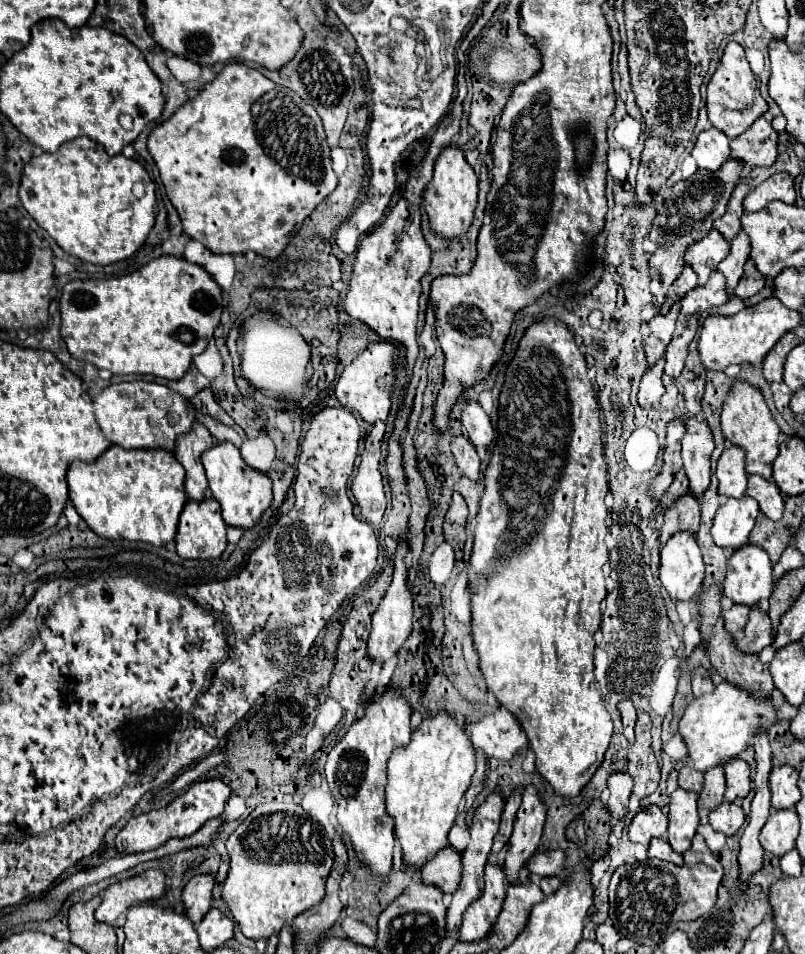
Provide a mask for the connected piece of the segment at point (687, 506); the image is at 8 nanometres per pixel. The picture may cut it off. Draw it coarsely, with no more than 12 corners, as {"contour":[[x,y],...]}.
{"contour":[[693,495],[677,499],[665,509],[659,541],[677,531],[695,535],[699,501]]}

